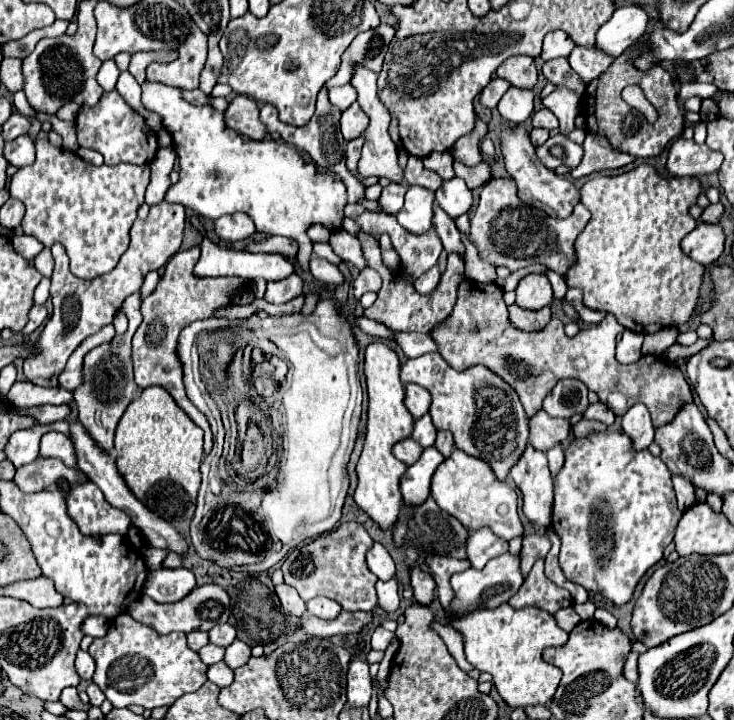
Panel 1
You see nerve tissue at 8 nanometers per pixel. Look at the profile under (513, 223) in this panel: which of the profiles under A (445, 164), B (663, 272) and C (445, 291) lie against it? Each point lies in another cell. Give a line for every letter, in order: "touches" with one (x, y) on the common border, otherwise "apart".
A: apart
B: touches (578, 235)
C: apart

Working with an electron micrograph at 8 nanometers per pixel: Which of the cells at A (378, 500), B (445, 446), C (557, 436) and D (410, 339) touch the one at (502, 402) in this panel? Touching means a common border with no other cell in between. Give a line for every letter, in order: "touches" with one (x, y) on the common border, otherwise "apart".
A: touches (400, 376)
B: touches (451, 435)
C: touches (528, 429)
D: touches (422, 354)

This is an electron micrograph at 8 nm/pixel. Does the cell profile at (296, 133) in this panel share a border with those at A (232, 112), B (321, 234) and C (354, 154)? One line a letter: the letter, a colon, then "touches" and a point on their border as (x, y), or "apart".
A: touches (262, 120)
B: apart
C: touches (345, 159)

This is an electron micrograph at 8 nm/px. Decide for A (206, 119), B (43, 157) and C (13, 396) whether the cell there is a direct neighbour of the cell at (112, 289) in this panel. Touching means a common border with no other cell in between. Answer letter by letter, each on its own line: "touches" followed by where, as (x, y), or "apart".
A: touches (175, 202)
B: touches (101, 273)
C: touches (41, 386)

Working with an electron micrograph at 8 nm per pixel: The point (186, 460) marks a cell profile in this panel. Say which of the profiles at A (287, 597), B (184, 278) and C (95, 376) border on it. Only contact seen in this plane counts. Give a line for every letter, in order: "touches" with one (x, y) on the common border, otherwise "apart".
A: apart
B: touches (182, 411)
C: touches (120, 420)

